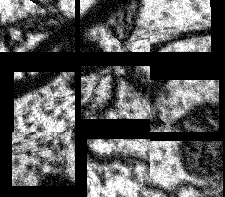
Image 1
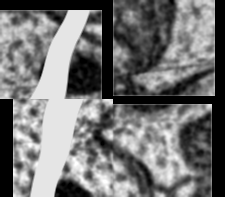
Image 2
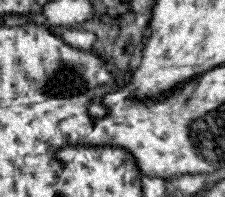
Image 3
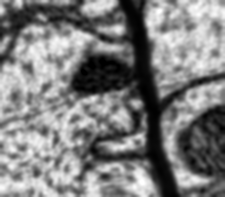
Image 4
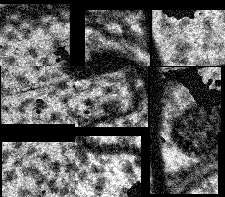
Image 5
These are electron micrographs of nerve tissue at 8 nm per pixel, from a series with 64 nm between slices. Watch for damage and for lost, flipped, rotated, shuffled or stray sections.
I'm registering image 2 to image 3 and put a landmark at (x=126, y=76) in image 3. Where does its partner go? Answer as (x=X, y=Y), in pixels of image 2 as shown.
(x=149, y=57)

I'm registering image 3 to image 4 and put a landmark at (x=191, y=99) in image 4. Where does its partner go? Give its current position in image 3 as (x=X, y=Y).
(x=207, y=86)

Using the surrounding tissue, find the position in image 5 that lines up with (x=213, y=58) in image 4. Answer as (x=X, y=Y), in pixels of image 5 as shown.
(x=220, y=48)

